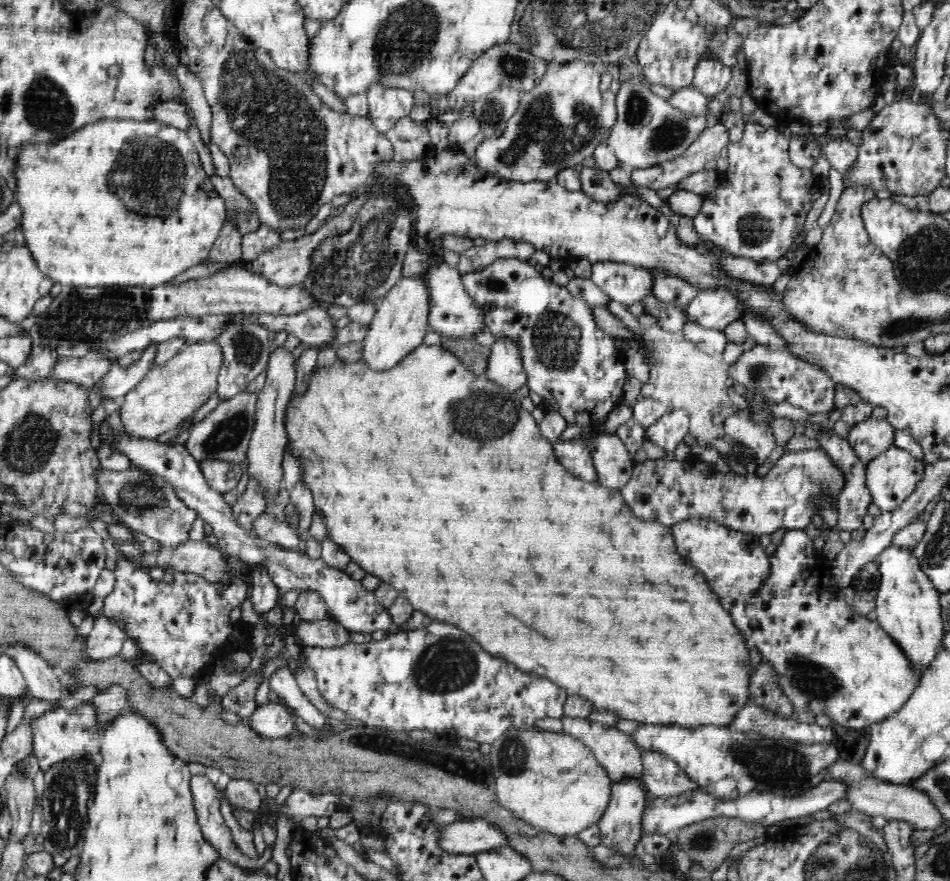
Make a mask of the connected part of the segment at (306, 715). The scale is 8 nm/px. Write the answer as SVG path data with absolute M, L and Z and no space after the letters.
M286 667L278 668L270 678L270 689L273 695L280 696L303 720L322 729L329 724L329 718L325 717L320 710L302 693L297 679Z

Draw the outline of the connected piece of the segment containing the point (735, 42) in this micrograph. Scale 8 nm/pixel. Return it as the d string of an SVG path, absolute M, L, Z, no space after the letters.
M672 2L653 19L650 28L640 40L638 62L642 65L648 82L677 89L692 85L694 67L698 59L706 53L718 55L720 61L732 68L736 64L736 52L740 44L742 38L733 27L728 30L716 29L714 36L707 36L702 22L693 23L686 18L683 10L676 7L676 2Z

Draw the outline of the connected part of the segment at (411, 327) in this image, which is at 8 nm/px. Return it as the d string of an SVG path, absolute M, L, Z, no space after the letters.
M404 277L379 300L374 316L367 326L365 337L361 340L360 360L366 368L374 372L392 370L405 356L424 343L424 336L429 330L427 324L429 296L423 282Z

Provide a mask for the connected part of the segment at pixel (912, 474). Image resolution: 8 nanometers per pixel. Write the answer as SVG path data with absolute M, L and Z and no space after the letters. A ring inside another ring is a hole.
M896 444L875 456L865 464L865 483L871 496L871 502L882 511L894 510L914 490L922 476L926 463L914 458L907 450Z

